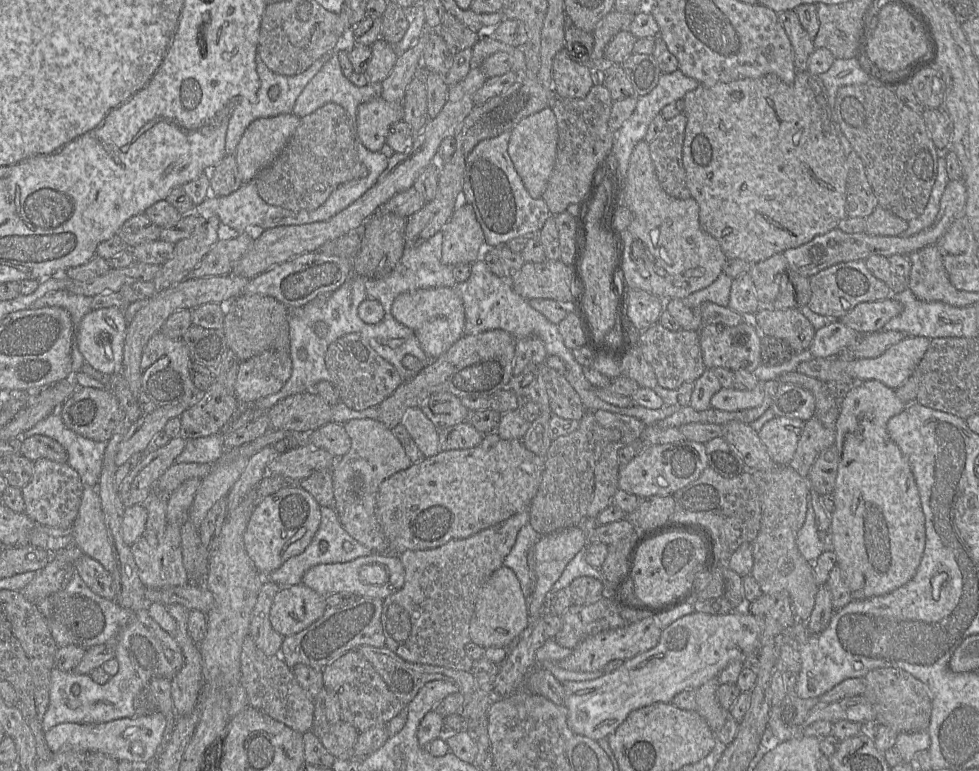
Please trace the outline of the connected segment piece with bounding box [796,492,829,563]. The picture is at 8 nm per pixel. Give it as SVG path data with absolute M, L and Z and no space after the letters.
M810 492L807 498L805 521L797 533L796 544L801 555L810 563L814 563L819 555L829 548L829 533L825 538L818 531Z

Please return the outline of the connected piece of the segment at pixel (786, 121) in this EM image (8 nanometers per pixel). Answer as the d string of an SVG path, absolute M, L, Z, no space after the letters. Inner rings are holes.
M797 71L795 80L791 85L784 83L775 75L765 75L760 78L745 78L728 83L717 83L715 85L700 84L695 90L688 92L684 96L684 101L685 101L684 112L687 117L687 125L683 144L683 164L686 170L686 182L688 188L690 189L692 197L697 201L699 205L699 221L701 228L705 232L713 236L719 242L722 251L724 252L727 259L738 258L747 261L751 264L756 264L758 262L770 258L776 253L783 253L788 249L797 248L801 245L810 242L813 238L815 238L818 235L826 234L829 231L838 228L839 222L848 217L846 210L847 178L848 178L847 155L840 141L839 126L834 121L831 108L828 104L826 89L818 76L814 76L810 74L808 71Z

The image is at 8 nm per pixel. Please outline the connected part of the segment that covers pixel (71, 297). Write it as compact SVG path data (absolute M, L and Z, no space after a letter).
M58 290L45 294L37 299L30 308L42 308L57 306L67 310L71 316L76 332L81 319L91 311L93 297L70 293L66 290Z

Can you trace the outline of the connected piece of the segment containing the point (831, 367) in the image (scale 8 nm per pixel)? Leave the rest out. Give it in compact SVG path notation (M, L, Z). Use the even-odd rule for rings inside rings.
M907 336L890 346L876 358L812 358L799 364L796 371L817 378L830 385L848 384L865 380L878 380L891 389L900 387L915 371L916 366L925 354L930 340L923 336Z

